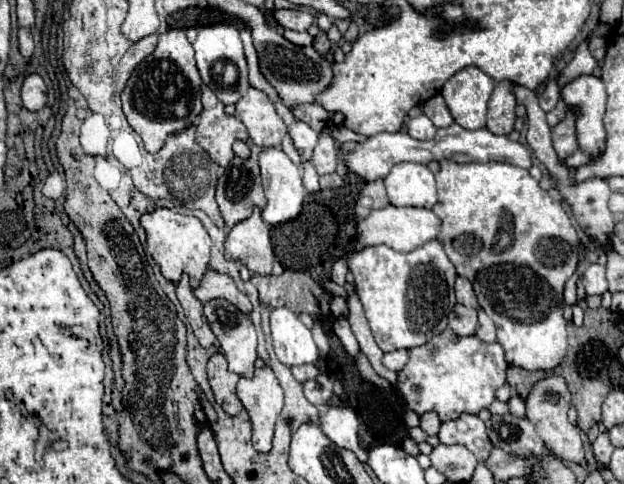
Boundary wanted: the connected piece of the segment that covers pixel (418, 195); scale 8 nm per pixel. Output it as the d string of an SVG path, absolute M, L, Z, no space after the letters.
M398 163L384 177L386 193L396 207L434 207L436 181L434 173L420 163Z

